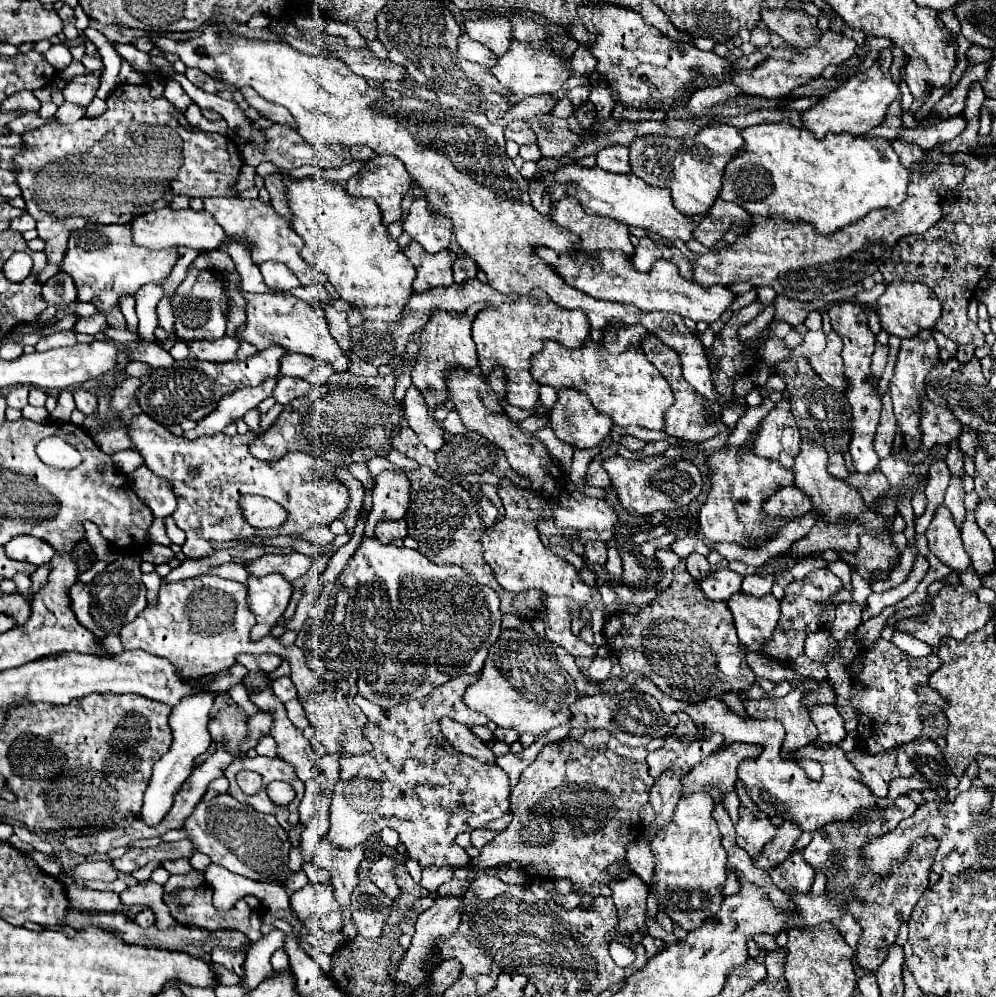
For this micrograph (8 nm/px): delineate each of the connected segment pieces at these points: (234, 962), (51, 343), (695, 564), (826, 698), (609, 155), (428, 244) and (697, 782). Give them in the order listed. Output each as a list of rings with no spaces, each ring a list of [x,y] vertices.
[[[215,950],[215,952],[211,954],[211,962],[225,966],[227,970],[235,972],[235,974],[241,976],[241,978],[243,978],[243,974],[245,974],[245,954],[241,954],[241,952]]]
[[[71,330],[67,332],[57,332],[57,334],[51,334],[43,340],[39,340],[39,344],[35,346],[39,352],[45,352],[45,350],[51,350],[51,348],[57,348],[57,346],[73,346],[77,340],[75,340],[75,334]]]
[[[691,554],[691,556],[687,558],[687,572],[691,574],[693,582],[699,586],[699,580],[703,580],[703,576],[707,576],[707,574],[711,572],[711,566],[709,566],[709,562],[707,562],[705,556],[701,556],[701,554]]]
[[[823,680],[823,682],[819,682],[817,690],[805,694],[801,700],[803,700],[805,708],[811,708],[815,704],[835,704],[835,698],[837,698],[837,692],[835,692],[833,684],[829,680]]]
[[[619,144],[607,146],[595,154],[595,160],[597,160],[597,168],[603,168],[607,172],[615,172],[615,174],[629,174],[631,172],[627,146],[619,146]]]
[[[423,198],[413,200],[411,210],[407,220],[403,222],[403,228],[411,234],[413,240],[417,240],[425,252],[435,254],[441,250],[447,250],[451,244],[451,222],[441,218],[441,216],[433,216],[427,208],[427,202]]]
[[[731,744],[725,748],[719,748],[715,754],[707,756],[699,766],[695,766],[691,772],[683,776],[683,794],[691,792],[707,792],[709,788],[721,790],[721,794],[727,794],[735,788],[737,780],[737,766],[745,758],[759,756],[761,748],[755,744]]]

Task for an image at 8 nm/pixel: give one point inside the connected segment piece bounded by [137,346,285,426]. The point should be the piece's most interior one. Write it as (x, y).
(189, 389)

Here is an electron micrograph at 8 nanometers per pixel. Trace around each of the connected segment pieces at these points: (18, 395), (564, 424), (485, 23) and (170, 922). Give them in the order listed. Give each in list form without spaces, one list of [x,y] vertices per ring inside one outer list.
[[[15,386],[7,394],[7,404],[13,406],[13,408],[25,408],[27,406],[27,394],[29,394],[27,386]]]
[[[563,388],[557,396],[559,398],[551,408],[551,428],[555,430],[555,436],[579,450],[599,446],[613,428],[611,418],[595,412],[591,400],[579,390]]]
[[[479,18],[479,20],[467,20],[463,26],[463,32],[469,34],[469,38],[481,42],[497,56],[503,56],[511,46],[511,22],[507,18]]]
[[[153,880],[139,882],[125,892],[121,892],[121,904],[125,906],[147,906],[153,908],[157,914],[157,924],[159,928],[169,928],[169,926],[179,926],[169,912],[165,912],[165,902],[163,902],[163,888],[155,884]]]

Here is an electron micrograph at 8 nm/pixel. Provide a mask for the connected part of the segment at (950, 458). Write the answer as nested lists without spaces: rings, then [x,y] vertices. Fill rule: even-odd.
[[[959,437],[953,439],[949,444],[949,452],[946,456],[946,463],[954,476],[963,478],[965,475],[963,457],[959,450]]]

